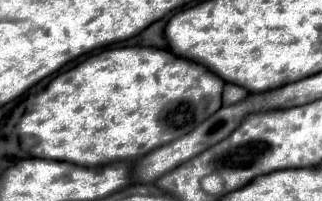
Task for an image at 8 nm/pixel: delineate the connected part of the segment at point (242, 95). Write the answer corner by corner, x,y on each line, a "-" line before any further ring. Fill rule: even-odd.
226,84
224,86
224,94
222,94
222,100
224,100
224,106
232,106
232,104
238,104
242,100
248,98
248,92
244,88
238,88
238,86
232,86
232,84

